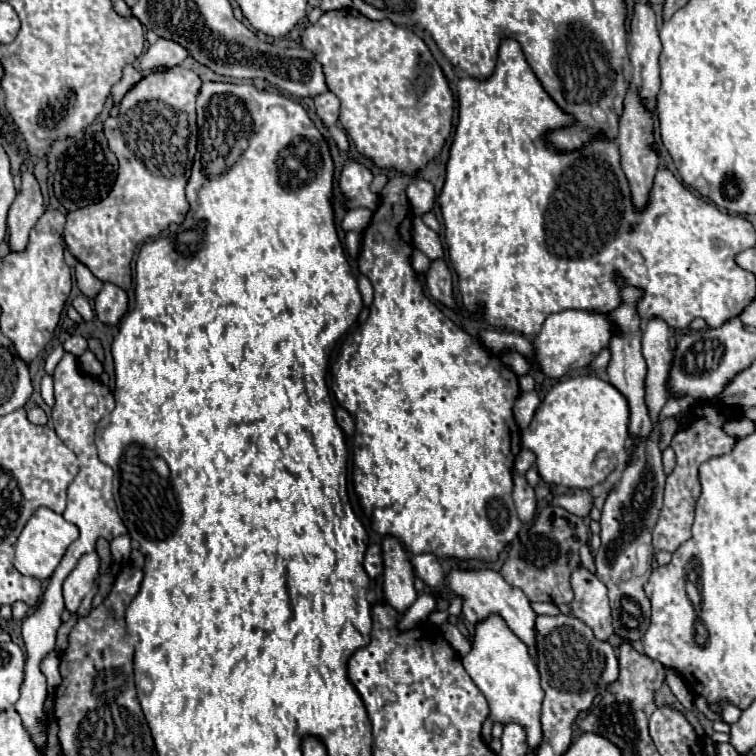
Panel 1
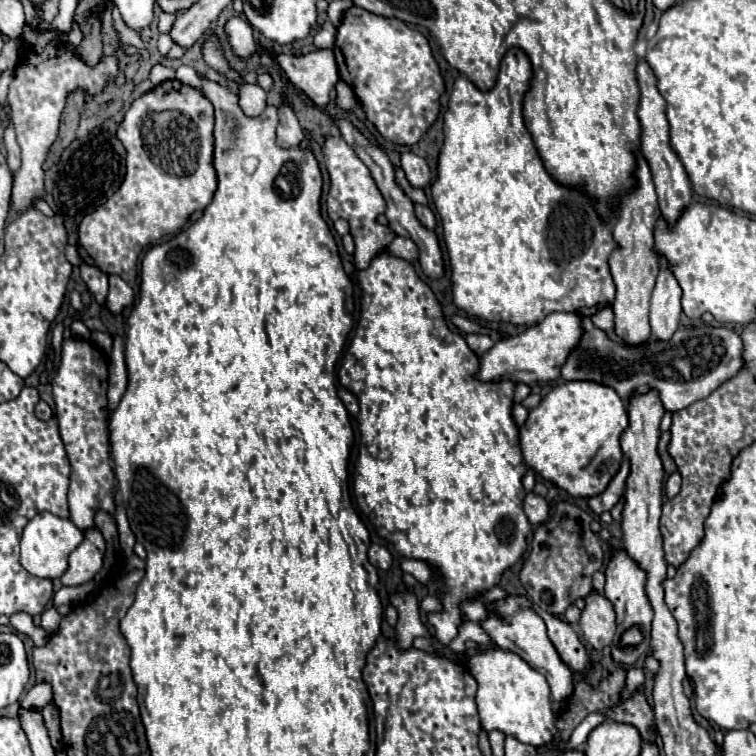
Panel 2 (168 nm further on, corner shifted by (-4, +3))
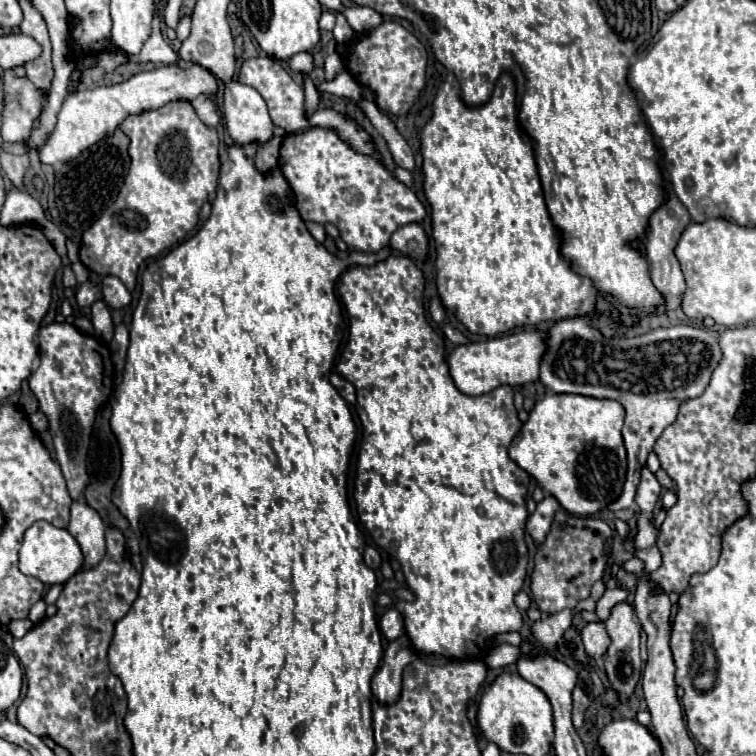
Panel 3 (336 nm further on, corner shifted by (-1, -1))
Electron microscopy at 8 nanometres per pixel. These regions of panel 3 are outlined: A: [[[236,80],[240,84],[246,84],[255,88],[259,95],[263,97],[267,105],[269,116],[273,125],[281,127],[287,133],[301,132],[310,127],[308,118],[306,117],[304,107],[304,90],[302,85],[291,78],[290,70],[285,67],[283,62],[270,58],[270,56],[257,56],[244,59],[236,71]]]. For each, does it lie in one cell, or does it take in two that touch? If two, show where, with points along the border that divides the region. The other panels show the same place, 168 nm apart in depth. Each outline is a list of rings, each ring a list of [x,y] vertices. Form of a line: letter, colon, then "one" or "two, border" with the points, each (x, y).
A: one

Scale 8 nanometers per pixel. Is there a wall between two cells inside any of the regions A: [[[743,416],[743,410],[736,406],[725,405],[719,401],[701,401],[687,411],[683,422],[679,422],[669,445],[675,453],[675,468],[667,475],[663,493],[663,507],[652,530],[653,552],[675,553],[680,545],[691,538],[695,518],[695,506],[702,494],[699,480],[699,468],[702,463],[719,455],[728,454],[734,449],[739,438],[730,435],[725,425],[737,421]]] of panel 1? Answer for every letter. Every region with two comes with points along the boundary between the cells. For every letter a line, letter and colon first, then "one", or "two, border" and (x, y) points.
A: one

